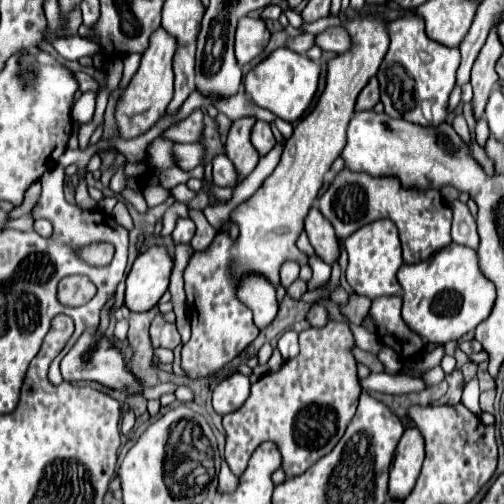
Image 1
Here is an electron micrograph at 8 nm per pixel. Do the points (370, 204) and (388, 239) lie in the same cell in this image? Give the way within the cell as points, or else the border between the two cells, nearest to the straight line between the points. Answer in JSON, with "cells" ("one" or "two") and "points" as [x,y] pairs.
{"cells":"two","points":[[342,242],[351,236],[353,232],[365,226],[365,224],[380,219],[392,220],[398,228],[404,263]]}

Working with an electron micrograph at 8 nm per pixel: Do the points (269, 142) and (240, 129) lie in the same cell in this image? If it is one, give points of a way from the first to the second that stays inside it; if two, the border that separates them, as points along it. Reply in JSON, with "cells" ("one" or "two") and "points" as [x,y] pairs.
{"cells":"two","points":[[258,119],[255,126],[253,126],[251,132],[251,142],[253,143],[253,146],[257,149],[257,152],[259,152],[259,154],[262,157]]}

